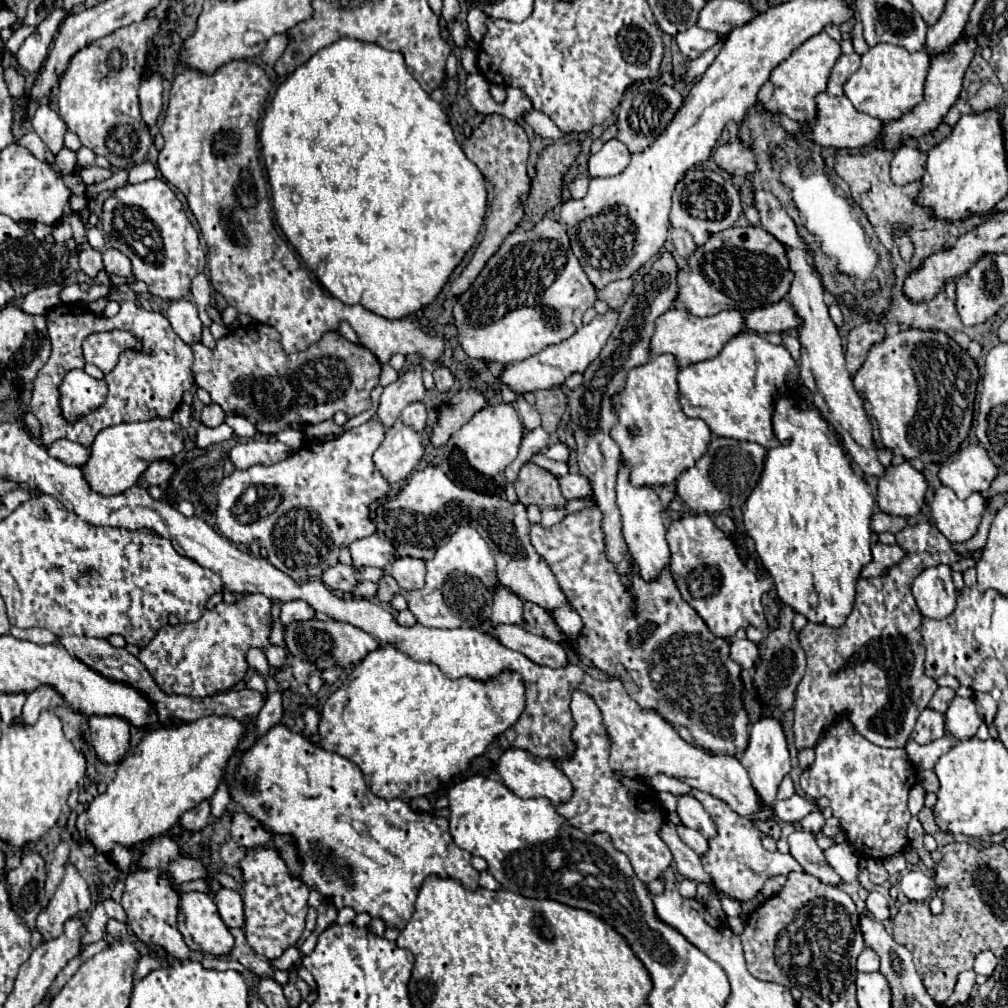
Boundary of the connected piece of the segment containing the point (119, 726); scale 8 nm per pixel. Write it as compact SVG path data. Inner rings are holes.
M90 716L90 740L104 764L118 764L128 750L130 724L120 716Z

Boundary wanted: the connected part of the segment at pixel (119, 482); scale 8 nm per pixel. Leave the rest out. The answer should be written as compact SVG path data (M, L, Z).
M170 418L124 422L112 428L104 428L104 432L96 436L96 440L90 446L90 460L82 466L82 470L92 490L104 496L112 496L134 486L154 460L172 458L184 452L186 444L188 444L188 432L180 424L172 422Z

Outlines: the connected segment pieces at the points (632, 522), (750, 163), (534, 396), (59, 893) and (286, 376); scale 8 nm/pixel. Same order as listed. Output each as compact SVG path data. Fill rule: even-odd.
M622 466L618 472L616 498L618 498L618 508L622 512L622 534L634 556L638 572L646 582L654 582L660 578L664 568L670 566L670 548L666 542L666 528L662 524L662 506L658 494L650 486L634 488L628 480L628 468Z
M730 140L714 150L714 160L732 176L752 176L756 172L754 152L740 140Z
M550 388L544 392L530 392L524 398L540 412L542 428L546 432L554 434L564 410L566 410L566 394L560 388Z
M66 862L64 878L58 884L48 906L40 912L36 926L42 932L44 940L52 940L60 936L64 920L68 920L68 916L76 916L76 912L80 912L80 916L86 916L88 908L90 908L88 884L78 874L76 866Z
M248 324L244 328L238 326L228 336L216 340L214 348L204 346L202 342L194 342L190 348L194 354L192 374L196 386L208 390L212 402L220 404L220 408L226 414L248 418L256 426L256 430L264 436L278 434L278 430L288 426L296 428L300 424L318 424L324 420L332 420L334 414L340 410L346 412L348 416L366 412L372 406L370 392L380 378L380 362L376 360L376 356L362 344L348 342L338 332L324 334L304 352L288 354L280 344L280 334L276 332L276 328L262 324L258 330L258 324Z

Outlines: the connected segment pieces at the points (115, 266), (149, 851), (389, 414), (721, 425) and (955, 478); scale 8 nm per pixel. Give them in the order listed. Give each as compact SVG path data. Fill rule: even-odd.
M106 250L104 252L104 268L110 274L118 274L118 276L126 276L126 278L132 276L130 260L122 252L116 252L116 250Z
M174 826L170 830L170 834L166 836L160 836L156 840L152 840L152 844L144 850L142 858L140 858L140 868L142 870L136 870L136 872L130 872L126 876L126 888L124 888L124 894L122 894L122 906L128 914L128 924L130 928L134 930L134 934L146 942L146 944L158 944L162 946L168 954L172 954L174 958L180 958L180 960L186 960L190 956L190 950L188 946L184 944L178 928L176 928L176 914L178 914L178 892L174 892L166 880L160 878L160 872L162 870L168 870L172 874L172 878L176 882L188 882L188 880L198 880L198 878L204 878L206 876L206 866L198 860L192 860L192 858L184 858L180 854L180 848L176 844L176 836L180 834L180 828ZM166 858L176 858L176 870L172 866L170 860Z
M416 362L406 372L402 372L396 382L384 388L384 394L378 406L378 418L382 420L384 426L392 426L408 404L424 398L426 388L422 382L422 370L424 368Z
M740 332L730 338L718 356L690 364L678 372L678 400L682 412L700 418L712 434L748 440L760 446L778 446L772 432L774 396L786 388L786 382L798 378L798 366L784 346L774 346L756 332Z
M982 446L962 448L952 462L940 464L938 470L938 480L952 488L960 500L972 492L986 492L996 476L998 470Z

